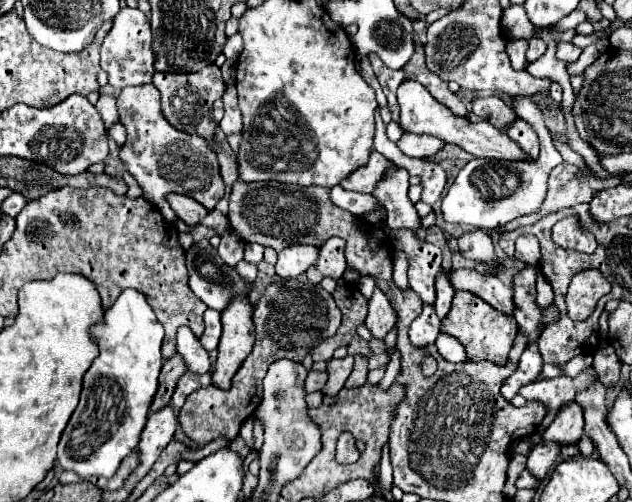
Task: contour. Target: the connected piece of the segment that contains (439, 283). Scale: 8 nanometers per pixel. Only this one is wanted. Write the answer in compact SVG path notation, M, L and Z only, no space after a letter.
M440 272L438 278L436 278L436 302L434 302L436 314L440 318L446 318L446 314L450 312L452 296L454 296L454 290L452 290L452 286L448 282L448 276L446 276L446 272Z

